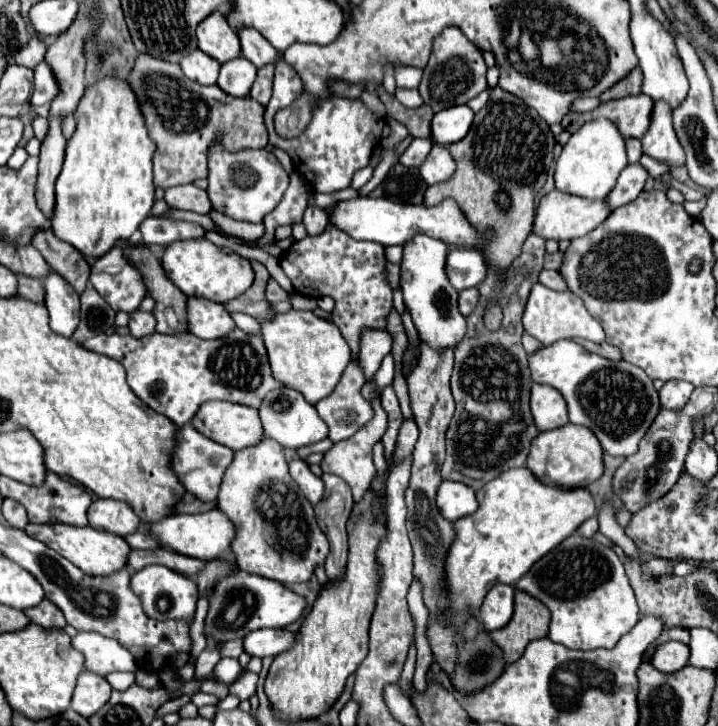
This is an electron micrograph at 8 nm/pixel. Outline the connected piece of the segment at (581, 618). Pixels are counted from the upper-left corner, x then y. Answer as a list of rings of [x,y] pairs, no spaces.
[[[576,532],[540,558],[530,572],[518,580],[516,588],[522,588],[534,598],[542,598],[552,612],[548,638],[574,650],[614,648],[640,618],[634,590],[616,552]]]

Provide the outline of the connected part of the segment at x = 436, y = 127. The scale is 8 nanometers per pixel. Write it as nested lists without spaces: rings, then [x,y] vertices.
[[[454,106],[450,110],[442,110],[432,118],[432,140],[436,144],[448,146],[460,142],[472,124],[474,112],[468,106]]]

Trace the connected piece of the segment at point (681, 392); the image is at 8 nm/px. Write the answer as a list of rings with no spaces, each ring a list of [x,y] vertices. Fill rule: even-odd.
[[[668,380],[660,390],[660,404],[670,410],[680,410],[688,402],[692,390],[694,386],[686,380]]]

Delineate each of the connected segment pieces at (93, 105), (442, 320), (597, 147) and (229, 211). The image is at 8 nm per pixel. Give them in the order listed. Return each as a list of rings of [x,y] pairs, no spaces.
[[[106,76],[86,92],[76,108],[76,132],[68,140],[62,172],[56,180],[54,234],[76,246],[84,256],[102,256],[116,240],[130,238],[154,204],[152,156],[154,140],[148,136],[138,96],[128,80]]]
[[[418,236],[414,242],[404,246],[400,286],[404,292],[404,304],[412,314],[418,336],[430,348],[442,352],[448,348],[456,348],[458,342],[466,338],[466,320],[458,310],[458,292],[450,284],[446,276],[446,256],[448,246],[434,238]]]
[[[598,120],[586,122],[564,146],[556,162],[556,188],[566,194],[574,194],[588,200],[604,200],[606,194],[614,188],[620,172],[626,168],[626,148],[624,138],[618,134],[618,128],[612,122]]]
[[[214,140],[208,148],[208,154],[206,192],[212,208],[222,212],[224,216],[230,216],[238,222],[262,222],[264,216],[270,214],[284,198],[284,192],[288,188],[288,174],[272,152],[264,148],[244,148],[238,152],[228,152],[222,144]]]

